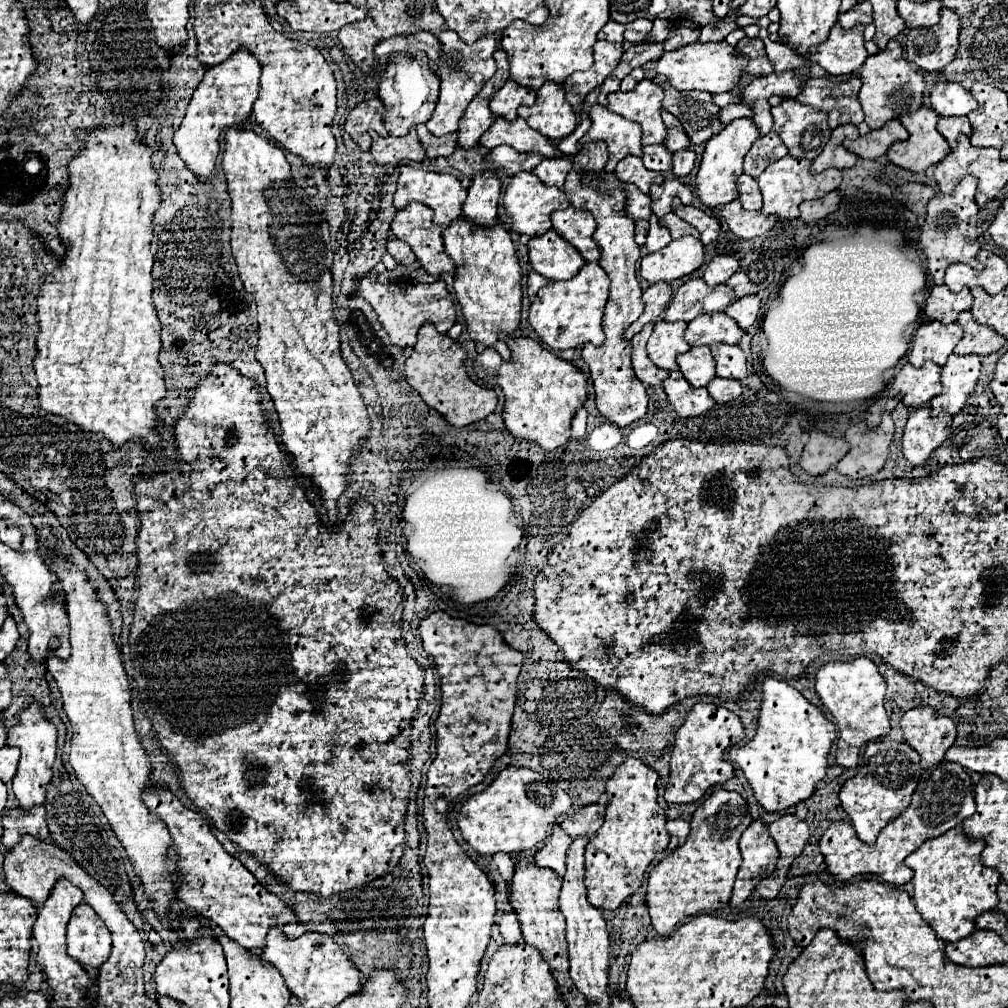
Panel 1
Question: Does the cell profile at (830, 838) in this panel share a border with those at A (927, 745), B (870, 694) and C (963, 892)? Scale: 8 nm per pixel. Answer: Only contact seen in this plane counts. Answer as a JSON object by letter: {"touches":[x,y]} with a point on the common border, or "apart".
{"A":{"touches":[933,765]},"B":"apart","C":{"touches":[919,847]}}

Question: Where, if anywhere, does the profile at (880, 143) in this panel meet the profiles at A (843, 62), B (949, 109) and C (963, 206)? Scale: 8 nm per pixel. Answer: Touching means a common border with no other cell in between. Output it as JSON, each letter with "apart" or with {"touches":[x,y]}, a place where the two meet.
{"A":"apart","B":"apart","C":"apart"}

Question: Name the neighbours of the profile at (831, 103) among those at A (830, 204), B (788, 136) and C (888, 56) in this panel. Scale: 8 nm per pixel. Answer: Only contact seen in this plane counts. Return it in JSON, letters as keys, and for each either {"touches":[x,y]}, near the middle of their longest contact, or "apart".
{"A":"apart","B":{"touches":[816,109]},"C":{"touches":[858,100]}}

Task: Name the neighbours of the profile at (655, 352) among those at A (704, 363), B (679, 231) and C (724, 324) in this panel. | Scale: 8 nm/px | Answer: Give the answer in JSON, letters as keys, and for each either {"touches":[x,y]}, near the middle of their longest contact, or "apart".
{"A":{"touches":[680,354]},"B":"apart","C":{"touches":[684,338]}}

